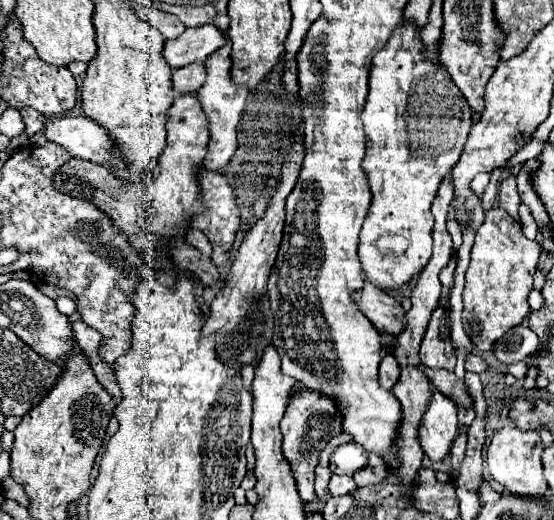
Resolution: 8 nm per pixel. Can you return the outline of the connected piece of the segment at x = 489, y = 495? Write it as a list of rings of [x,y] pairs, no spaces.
[[[486,480],[480,484],[480,488],[478,488],[478,498],[484,502],[484,504],[488,504],[488,502],[498,502],[500,498],[502,498],[502,494],[500,492],[496,492]]]

